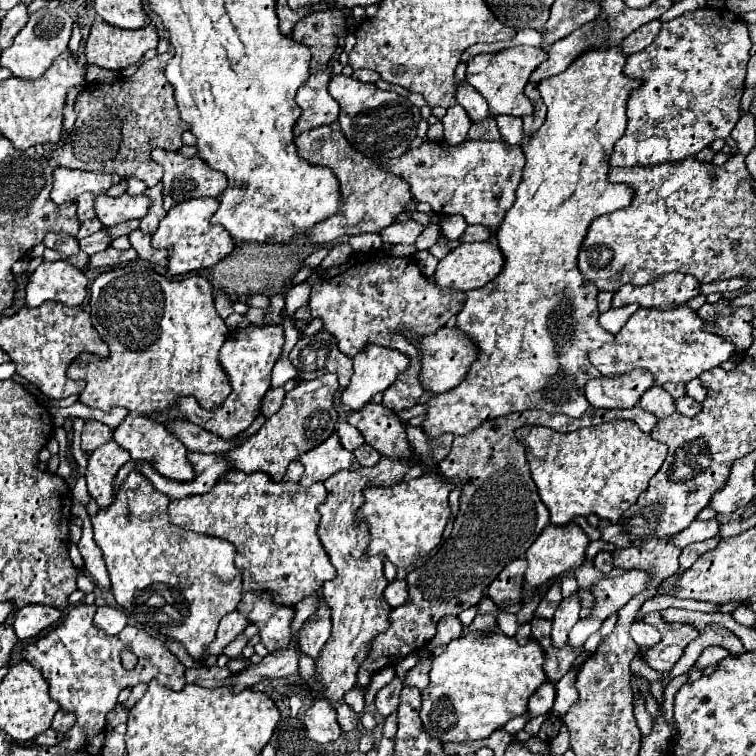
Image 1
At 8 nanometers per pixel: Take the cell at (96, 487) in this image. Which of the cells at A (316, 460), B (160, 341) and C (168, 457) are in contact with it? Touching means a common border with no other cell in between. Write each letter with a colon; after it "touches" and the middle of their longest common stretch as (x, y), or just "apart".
A: apart
B: apart
C: touches (122, 447)

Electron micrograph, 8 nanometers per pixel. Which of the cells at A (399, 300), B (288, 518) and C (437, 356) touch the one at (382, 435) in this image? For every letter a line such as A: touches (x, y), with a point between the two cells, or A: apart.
A: touches (389, 408)
B: apart
C: apart

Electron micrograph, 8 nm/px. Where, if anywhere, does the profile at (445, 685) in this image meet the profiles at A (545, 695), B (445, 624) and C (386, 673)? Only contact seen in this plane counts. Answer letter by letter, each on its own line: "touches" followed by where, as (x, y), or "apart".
A: touches (533, 693)
B: touches (450, 641)
C: apart

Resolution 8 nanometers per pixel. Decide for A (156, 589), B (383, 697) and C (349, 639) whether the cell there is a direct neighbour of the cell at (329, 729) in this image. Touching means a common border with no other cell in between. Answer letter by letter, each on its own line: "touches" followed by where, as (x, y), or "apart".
A: apart
B: apart
C: touches (327, 699)

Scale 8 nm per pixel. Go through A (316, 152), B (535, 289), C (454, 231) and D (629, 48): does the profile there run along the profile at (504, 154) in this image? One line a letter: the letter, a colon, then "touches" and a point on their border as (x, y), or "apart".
A: touches (398, 174)
B: touches (517, 186)
C: touches (457, 214)
D: apart

